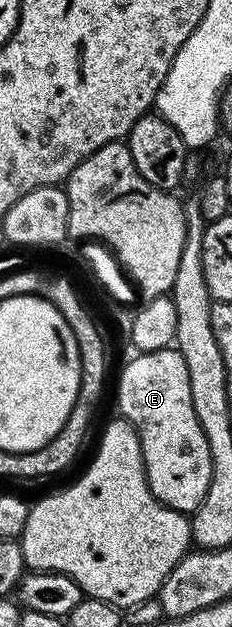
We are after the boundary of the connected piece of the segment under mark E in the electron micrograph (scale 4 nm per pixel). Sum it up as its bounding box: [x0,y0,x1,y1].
[119,349,211,513]

